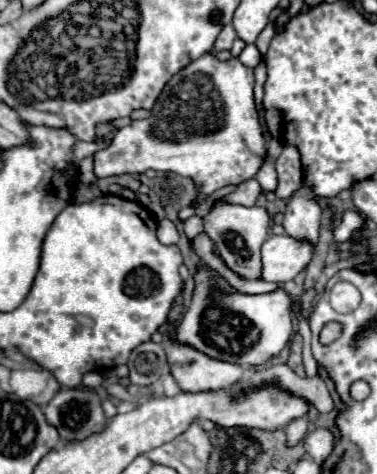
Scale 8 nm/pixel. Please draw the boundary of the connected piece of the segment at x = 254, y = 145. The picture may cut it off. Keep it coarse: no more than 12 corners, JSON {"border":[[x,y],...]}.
{"border":[[204,54],[164,114],[96,152],[96,178],[178,172],[208,196],[268,146],[254,70]]}

